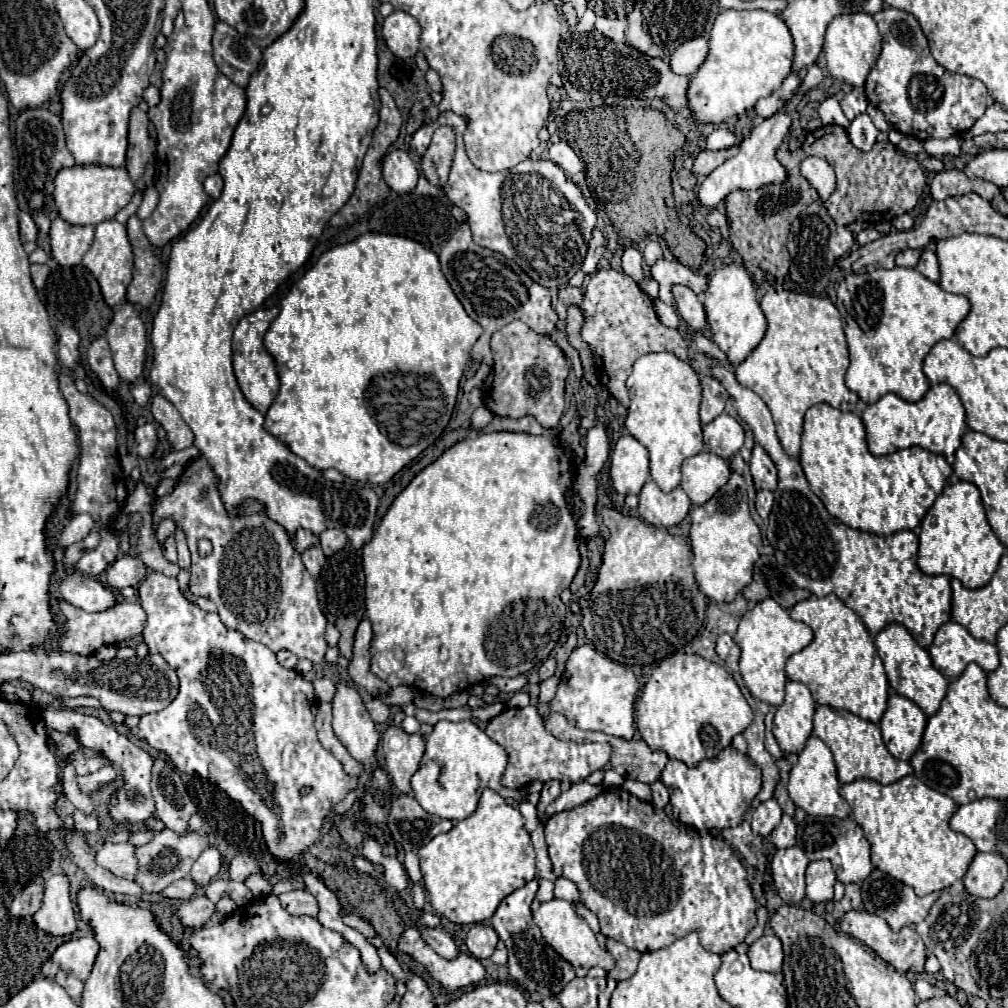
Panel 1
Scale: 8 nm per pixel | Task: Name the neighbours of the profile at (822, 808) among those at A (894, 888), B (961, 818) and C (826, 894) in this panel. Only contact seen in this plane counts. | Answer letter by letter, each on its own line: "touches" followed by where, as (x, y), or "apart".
A: apart
B: apart
C: apart

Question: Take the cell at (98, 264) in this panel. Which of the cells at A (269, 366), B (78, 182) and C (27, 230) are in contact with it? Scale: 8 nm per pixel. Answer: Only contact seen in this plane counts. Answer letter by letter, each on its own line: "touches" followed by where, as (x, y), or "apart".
A: apart
B: touches (104, 220)
C: apart

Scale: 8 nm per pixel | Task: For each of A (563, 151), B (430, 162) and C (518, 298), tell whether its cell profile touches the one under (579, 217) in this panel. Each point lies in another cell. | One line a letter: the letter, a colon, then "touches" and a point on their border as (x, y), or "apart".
A: touches (557, 164)
B: touches (455, 152)
C: touches (507, 258)

